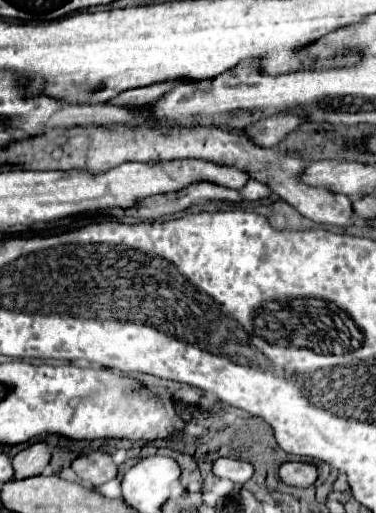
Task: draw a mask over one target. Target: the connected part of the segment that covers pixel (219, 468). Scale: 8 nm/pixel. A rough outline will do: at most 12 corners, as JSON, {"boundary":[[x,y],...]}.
{"boundary":[[216,459],[212,473],[246,483],[254,467],[240,459]]}

